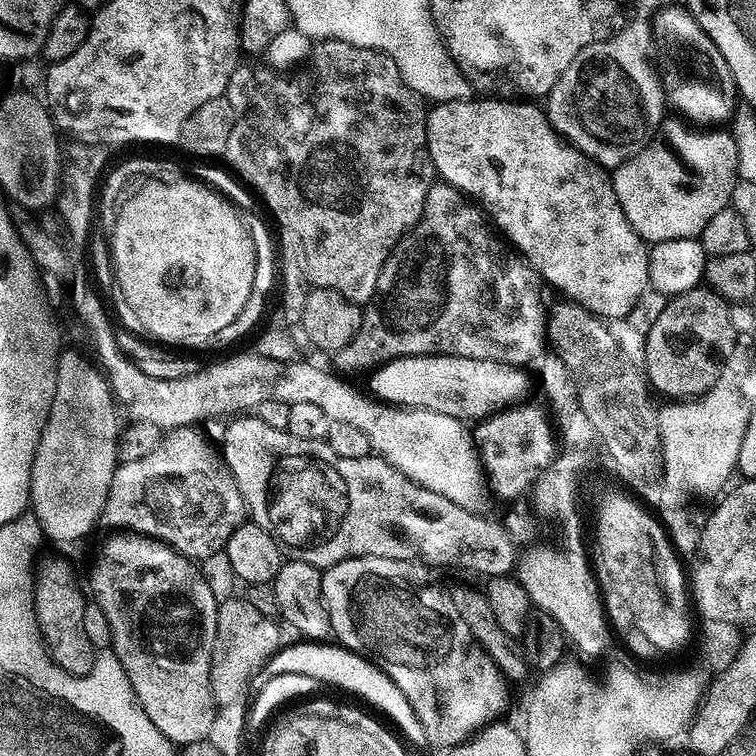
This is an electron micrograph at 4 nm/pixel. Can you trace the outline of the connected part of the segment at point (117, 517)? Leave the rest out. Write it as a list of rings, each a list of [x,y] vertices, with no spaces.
[[[192,426],[171,429],[171,431],[165,435],[164,441],[158,446],[158,450],[154,450],[154,454],[146,454],[146,458],[138,458],[138,462],[117,463],[116,473],[110,482],[110,490],[108,491],[106,502],[104,503],[104,515],[102,520],[103,523],[108,523],[110,527],[118,528],[114,530],[127,530],[132,534],[155,538],[167,544],[168,547],[174,549],[175,552],[181,552],[183,556],[188,557],[189,560],[193,562],[203,562],[207,556],[213,556],[216,552],[222,552],[227,549],[230,534],[234,534],[234,530],[239,524],[245,523],[246,509],[240,499],[238,486],[234,482],[234,478],[228,472],[228,469],[225,468],[223,459],[221,459],[217,453],[215,456],[207,442],[195,431],[197,431],[197,429]]]

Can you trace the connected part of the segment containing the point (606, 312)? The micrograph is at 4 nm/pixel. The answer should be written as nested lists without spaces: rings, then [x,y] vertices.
[[[473,98],[432,104],[428,108],[426,138],[428,139],[428,153],[432,159],[435,175],[443,183],[463,192],[469,200],[479,205],[490,217],[491,223],[502,233],[503,239],[532,265],[537,277],[540,277],[543,283],[545,280],[546,283],[553,284],[560,291],[560,294],[563,294],[569,300],[573,300],[575,304],[582,305],[586,310],[590,310],[605,322],[620,320],[623,316],[628,316],[635,310],[636,303],[639,300],[641,303],[645,299],[650,288],[648,282],[649,245],[634,230],[634,226],[630,226],[630,222],[626,220],[626,214],[622,214],[622,206],[618,206],[618,194],[614,194],[611,175],[601,168],[591,156],[582,154],[575,146],[568,143],[548,121],[547,111],[541,105],[539,108],[536,104],[539,103],[521,102],[516,98]]]

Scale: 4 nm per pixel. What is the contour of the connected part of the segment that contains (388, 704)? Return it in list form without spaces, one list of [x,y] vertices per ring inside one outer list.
[[[332,642],[300,643],[304,644],[285,643],[279,652],[275,652],[260,667],[259,672],[252,675],[252,684],[256,686],[265,684],[270,682],[270,678],[274,678],[278,674],[306,674],[321,685],[333,684],[336,688],[345,688],[346,691],[353,692],[354,695],[361,696],[364,700],[369,700],[373,704],[371,707],[377,713],[385,712],[404,731],[404,736],[410,743],[425,743],[424,727],[418,718],[418,714],[410,706],[406,694],[402,694],[402,690],[398,690],[398,686],[394,686],[391,678],[380,671],[375,664]]]

